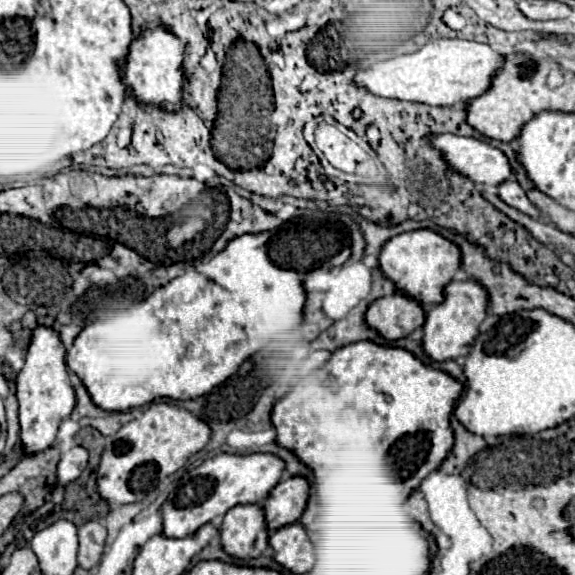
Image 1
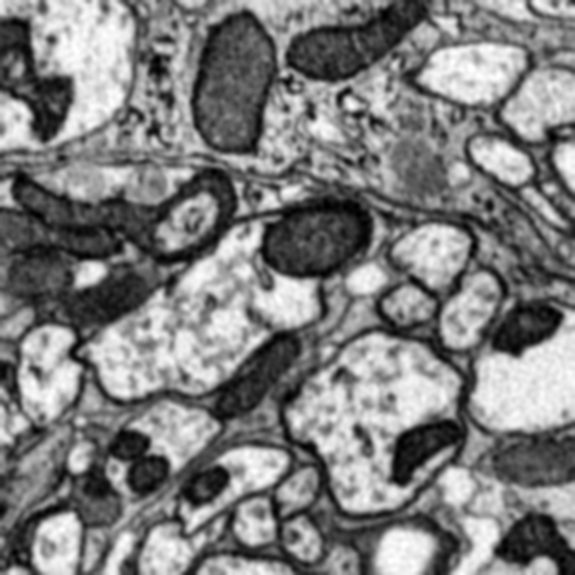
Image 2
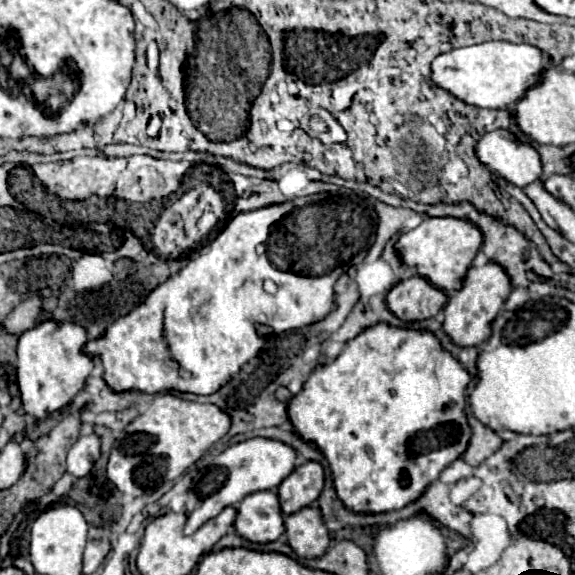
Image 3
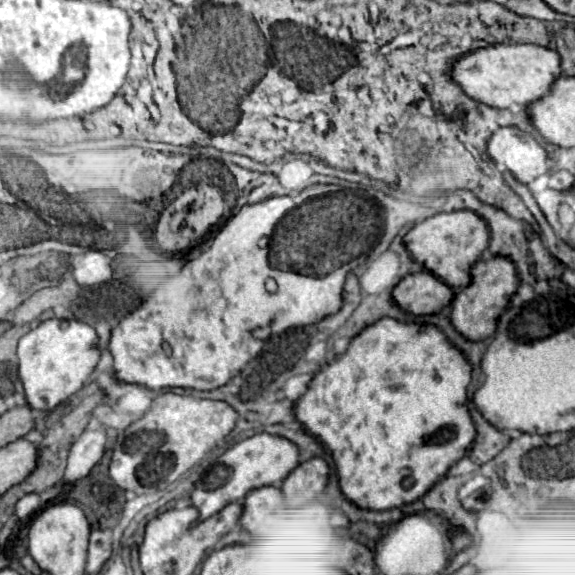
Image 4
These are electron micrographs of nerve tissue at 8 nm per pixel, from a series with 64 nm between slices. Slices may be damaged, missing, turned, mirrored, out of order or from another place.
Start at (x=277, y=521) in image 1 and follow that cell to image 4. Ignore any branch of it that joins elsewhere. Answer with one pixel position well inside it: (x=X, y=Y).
(x=306, y=483)

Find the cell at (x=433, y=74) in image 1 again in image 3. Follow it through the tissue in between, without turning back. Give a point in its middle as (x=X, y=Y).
(x=493, y=75)

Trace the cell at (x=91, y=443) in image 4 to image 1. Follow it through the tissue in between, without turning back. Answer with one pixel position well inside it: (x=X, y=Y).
(x=71, y=466)

